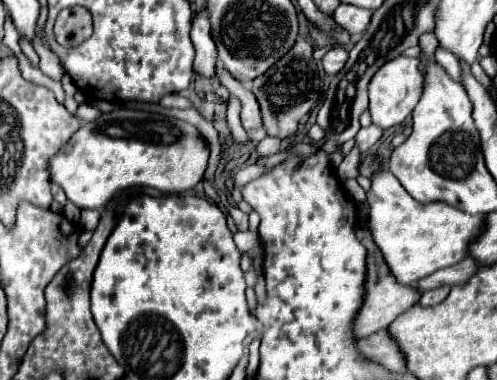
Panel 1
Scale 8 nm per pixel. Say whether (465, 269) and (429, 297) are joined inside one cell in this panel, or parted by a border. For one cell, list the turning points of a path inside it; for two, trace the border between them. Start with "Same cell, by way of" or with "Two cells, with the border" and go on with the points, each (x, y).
Two cells, with the border (422, 292), (430, 291), (431, 289), (442, 287), (443, 285), (451, 286)

